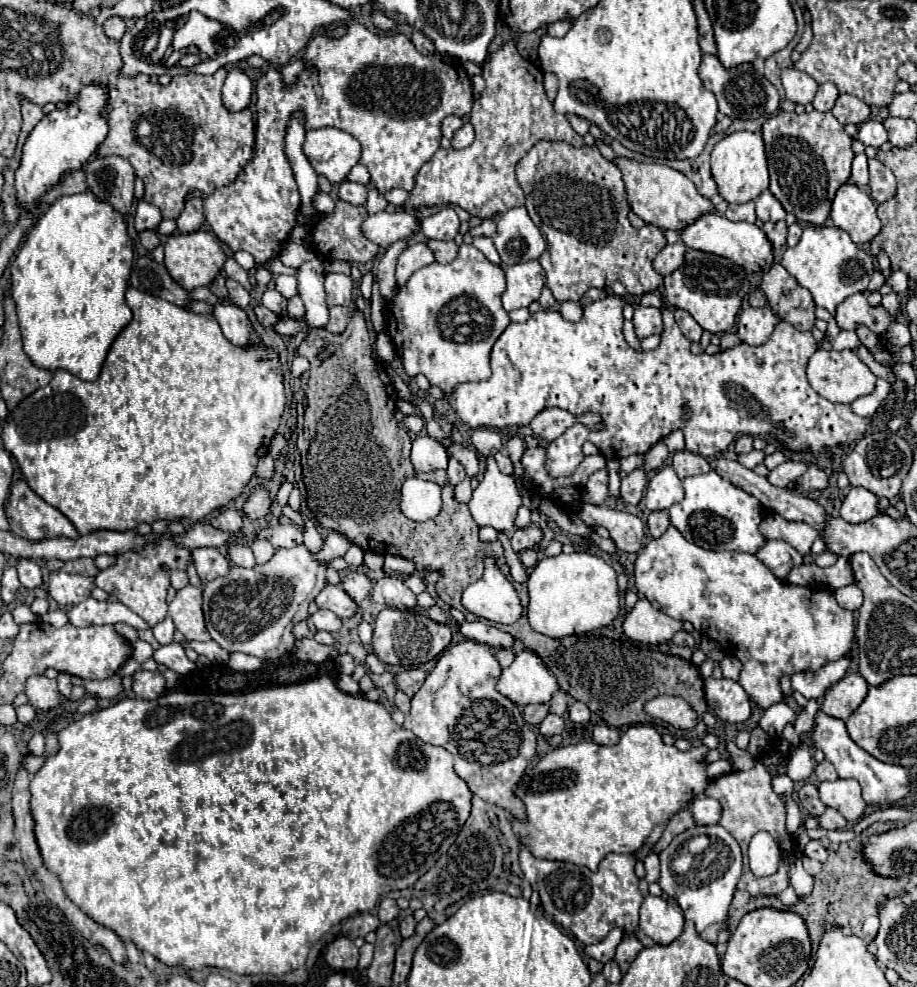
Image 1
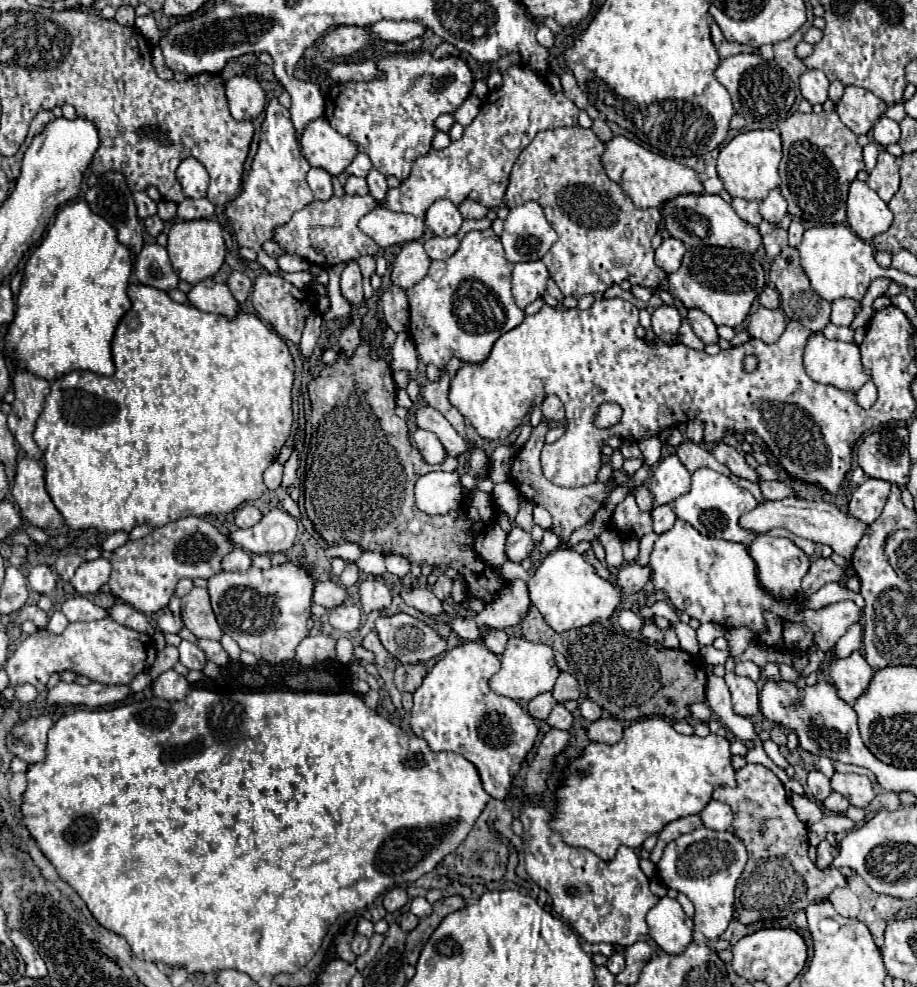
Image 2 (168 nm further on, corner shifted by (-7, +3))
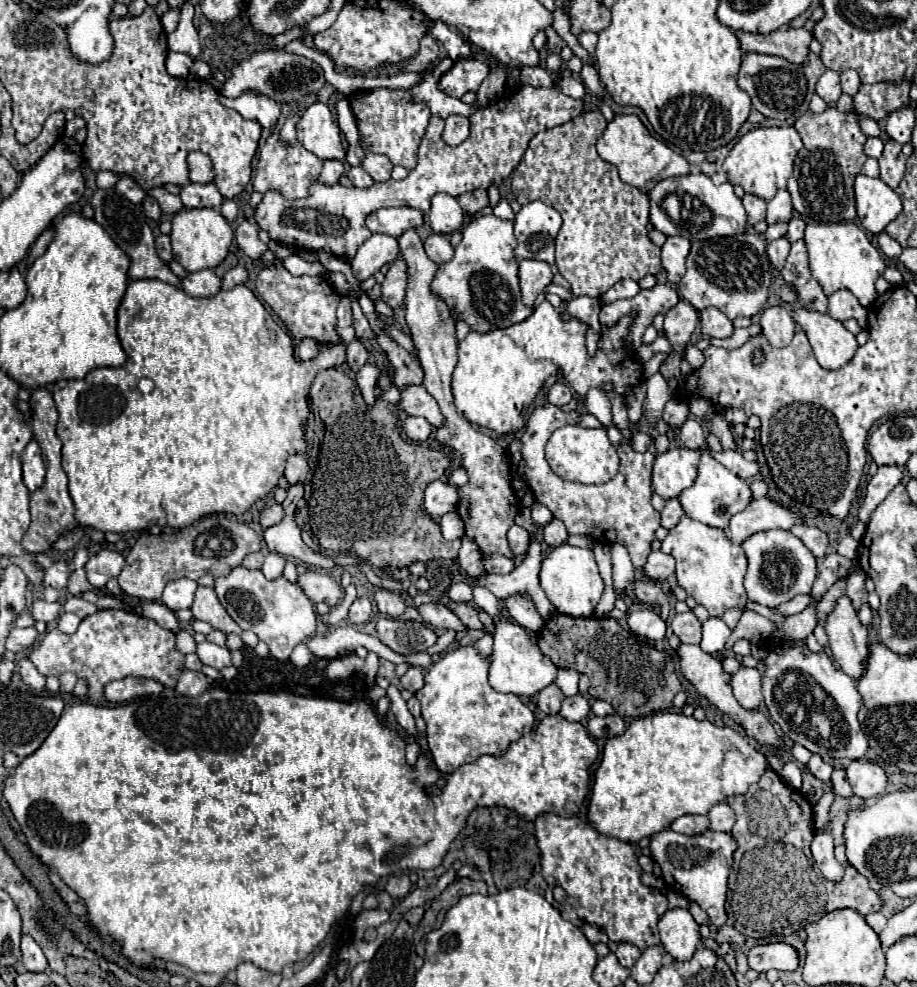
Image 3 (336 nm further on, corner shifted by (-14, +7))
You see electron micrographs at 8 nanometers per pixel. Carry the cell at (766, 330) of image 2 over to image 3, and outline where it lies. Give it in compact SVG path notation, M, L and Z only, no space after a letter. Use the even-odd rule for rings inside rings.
M769 306L761 312L759 324L773 348L785 348L795 336L795 322L783 306Z

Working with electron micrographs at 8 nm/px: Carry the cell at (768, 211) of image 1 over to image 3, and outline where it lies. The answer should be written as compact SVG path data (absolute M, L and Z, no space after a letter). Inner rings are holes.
M779 190L769 202L767 202L767 224L777 222L789 222L793 216L791 196L787 190Z

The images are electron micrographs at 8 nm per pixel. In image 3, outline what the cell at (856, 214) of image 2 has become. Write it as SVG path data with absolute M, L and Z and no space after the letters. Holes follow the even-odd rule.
M859 174L855 178L857 220L871 234L879 234L901 212L901 198L881 178Z

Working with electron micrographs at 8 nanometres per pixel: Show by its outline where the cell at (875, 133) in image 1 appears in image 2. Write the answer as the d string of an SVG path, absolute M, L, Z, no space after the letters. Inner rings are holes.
M880 116L880 120L876 120L874 128L872 128L872 138L876 144L880 146L888 146L888 144L894 144L898 142L900 138L900 128L898 128L898 122L886 118L886 116Z

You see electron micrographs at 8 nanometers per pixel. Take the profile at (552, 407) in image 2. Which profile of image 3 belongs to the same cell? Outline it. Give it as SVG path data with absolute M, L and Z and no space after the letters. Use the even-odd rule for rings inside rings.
M555 382L547 392L547 400L555 406L565 406L571 402L571 398L573 398L573 390L565 382Z

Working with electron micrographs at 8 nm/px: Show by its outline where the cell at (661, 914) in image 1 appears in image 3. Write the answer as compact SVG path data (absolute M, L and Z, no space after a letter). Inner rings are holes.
M675 908L667 910L659 920L659 934L665 952L669 952L675 960L685 962L695 954L701 936L699 924L693 920L689 910Z

